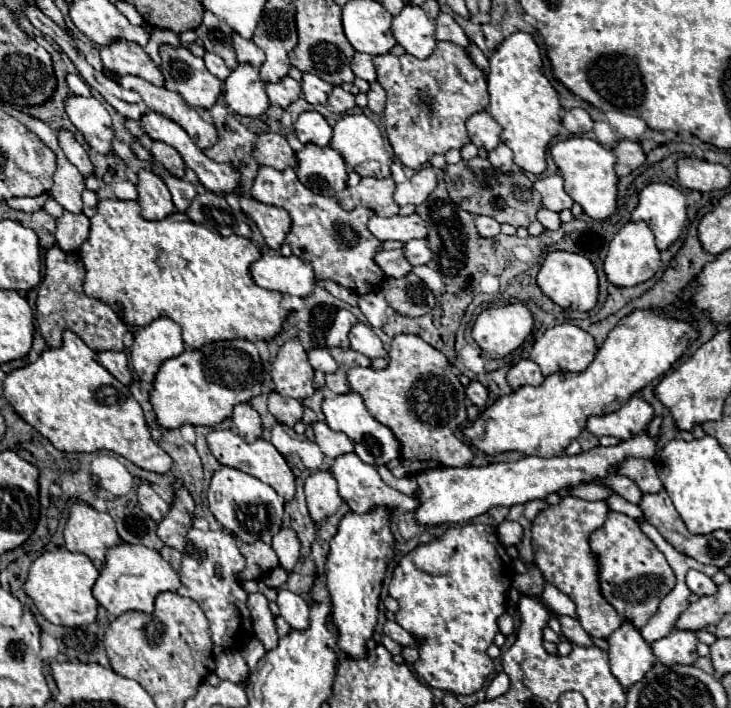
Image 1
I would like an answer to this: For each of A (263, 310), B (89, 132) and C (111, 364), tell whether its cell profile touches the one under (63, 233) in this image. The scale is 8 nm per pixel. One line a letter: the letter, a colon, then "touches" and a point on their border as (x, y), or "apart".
A: touches (87, 237)
B: apart
C: apart

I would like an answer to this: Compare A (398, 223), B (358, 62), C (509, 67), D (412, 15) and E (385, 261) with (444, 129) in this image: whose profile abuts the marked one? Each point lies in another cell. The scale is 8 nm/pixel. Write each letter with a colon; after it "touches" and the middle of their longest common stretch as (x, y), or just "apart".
A: apart
B: touches (374, 68)
C: touches (487, 91)
D: touches (425, 57)
E: apart

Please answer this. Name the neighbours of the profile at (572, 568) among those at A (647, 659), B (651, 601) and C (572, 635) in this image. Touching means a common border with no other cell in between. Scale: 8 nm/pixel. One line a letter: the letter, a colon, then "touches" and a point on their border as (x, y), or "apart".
A: touches (615, 631)
B: touches (597, 570)
C: touches (582, 628)

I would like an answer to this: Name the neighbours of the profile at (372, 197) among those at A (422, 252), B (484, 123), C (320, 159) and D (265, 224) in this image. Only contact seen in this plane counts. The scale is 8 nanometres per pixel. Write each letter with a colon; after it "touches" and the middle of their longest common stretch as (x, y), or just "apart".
A: apart
B: apart
C: touches (340, 190)
D: apart

